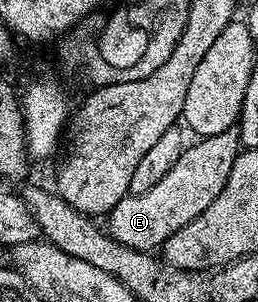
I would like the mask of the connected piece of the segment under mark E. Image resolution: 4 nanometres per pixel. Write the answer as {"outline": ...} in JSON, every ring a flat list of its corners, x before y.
{"outline":[[232,129,227,132,219,132,215,136,198,137,193,141,197,142,190,141,186,145,179,160,175,160,175,168,171,168,171,172,167,172,167,176,163,176,163,180,159,180,159,184,155,184,147,192,119,200,119,204,115,204,115,208,109,211,107,233,114,242,132,250,156,251,156,246,157,249,164,247,165,241,171,236,175,236,175,232,179,232,179,228,183,228,183,224,191,224,191,220,195,220,195,216,202,214,211,204,211,200,215,200,215,196,219,196,219,192,223,190,231,176,231,168,242,149,240,133,236,129]]}

